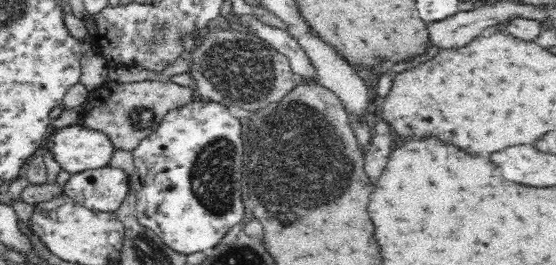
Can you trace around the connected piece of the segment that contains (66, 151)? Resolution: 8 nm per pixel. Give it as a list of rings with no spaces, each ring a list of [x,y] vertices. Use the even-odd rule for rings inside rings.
[[[79,123],[51,131],[46,146],[51,147],[56,161],[70,174],[108,167],[117,150],[105,133],[82,127]]]

